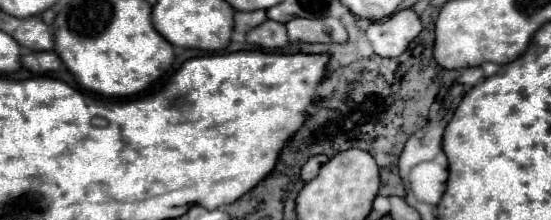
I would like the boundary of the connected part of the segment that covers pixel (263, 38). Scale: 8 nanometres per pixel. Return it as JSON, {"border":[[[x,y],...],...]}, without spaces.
{"border":[[[265,20],[261,26],[247,32],[247,42],[265,50],[273,48],[285,48],[289,44],[285,24],[279,24],[275,20]]]}

